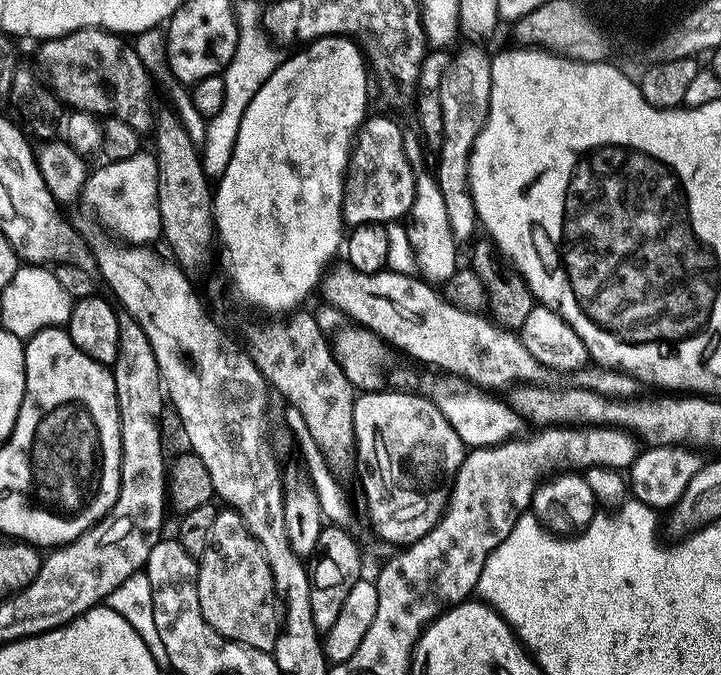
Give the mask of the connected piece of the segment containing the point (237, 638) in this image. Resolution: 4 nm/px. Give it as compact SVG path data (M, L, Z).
M224 506L217 511L214 518L214 526L210 526L210 538L206 542L206 550L199 556L198 563L198 606L202 606L202 618L206 618L206 622L210 622L210 626L214 626L214 630L218 630L218 634L222 634L227 640L233 640L239 644L246 645L247 648L254 650L262 650L263 652L272 652L276 646L276 639L280 637L282 631L282 608L279 603L268 604L268 599L273 599L276 587L274 586L274 578L270 566L264 557L264 551L259 542L248 533L247 526L242 522L242 518L235 508Z

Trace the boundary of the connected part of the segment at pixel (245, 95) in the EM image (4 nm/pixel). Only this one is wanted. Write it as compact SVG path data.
M244 24L240 29L238 46L234 50L234 58L226 65L222 73L226 82L226 99L222 110L208 120L208 136L202 145L204 175L209 178L219 178L230 166L230 154L234 150L234 142L238 134L238 126L242 122L242 114L246 114L246 106L250 106L250 98L258 94L262 82L274 74L278 63L278 55L268 48L269 41L263 33L252 24Z

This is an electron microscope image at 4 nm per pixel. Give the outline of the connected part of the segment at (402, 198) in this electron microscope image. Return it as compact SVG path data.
M372 114L361 124L344 184L345 225L387 225L412 211L417 173L406 158L405 139L406 133L388 116Z

